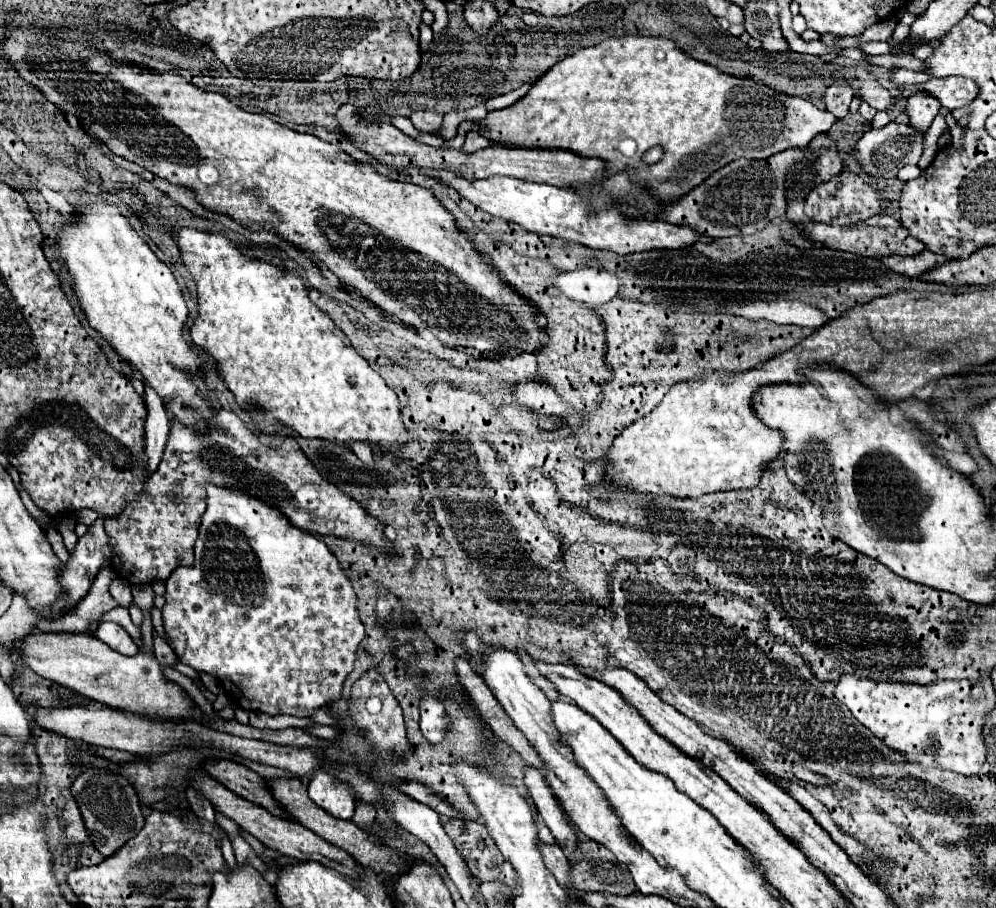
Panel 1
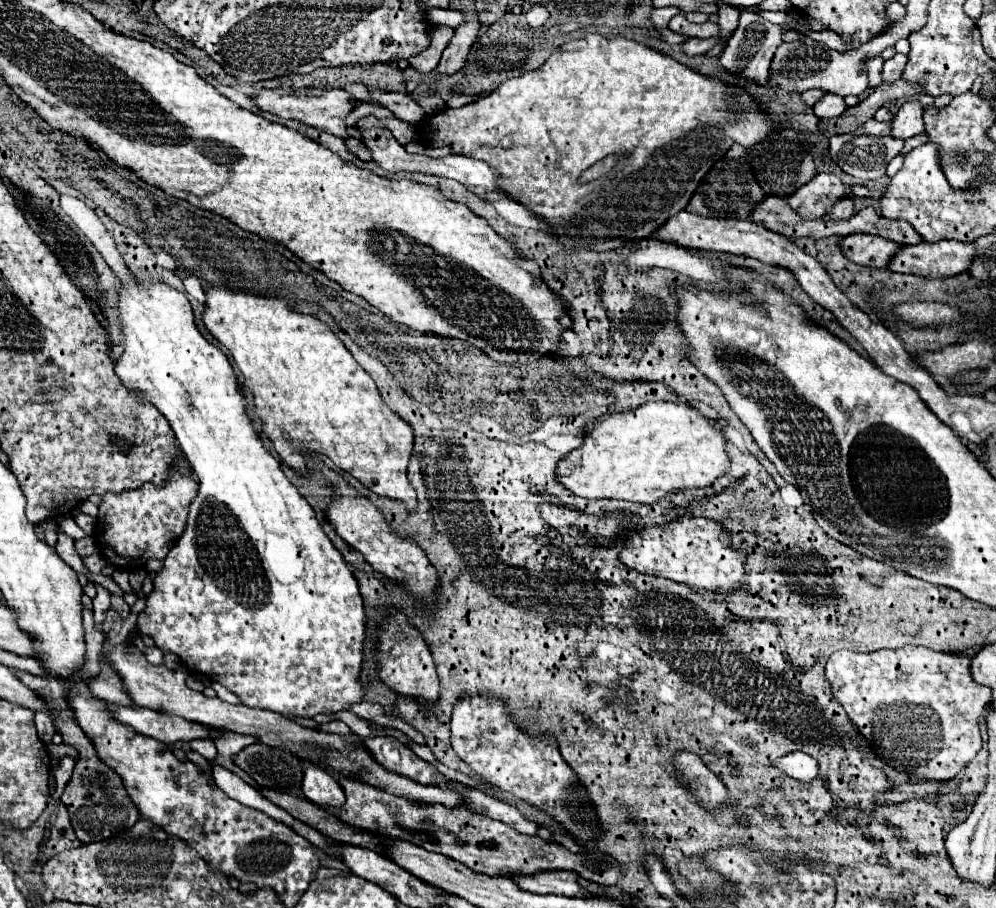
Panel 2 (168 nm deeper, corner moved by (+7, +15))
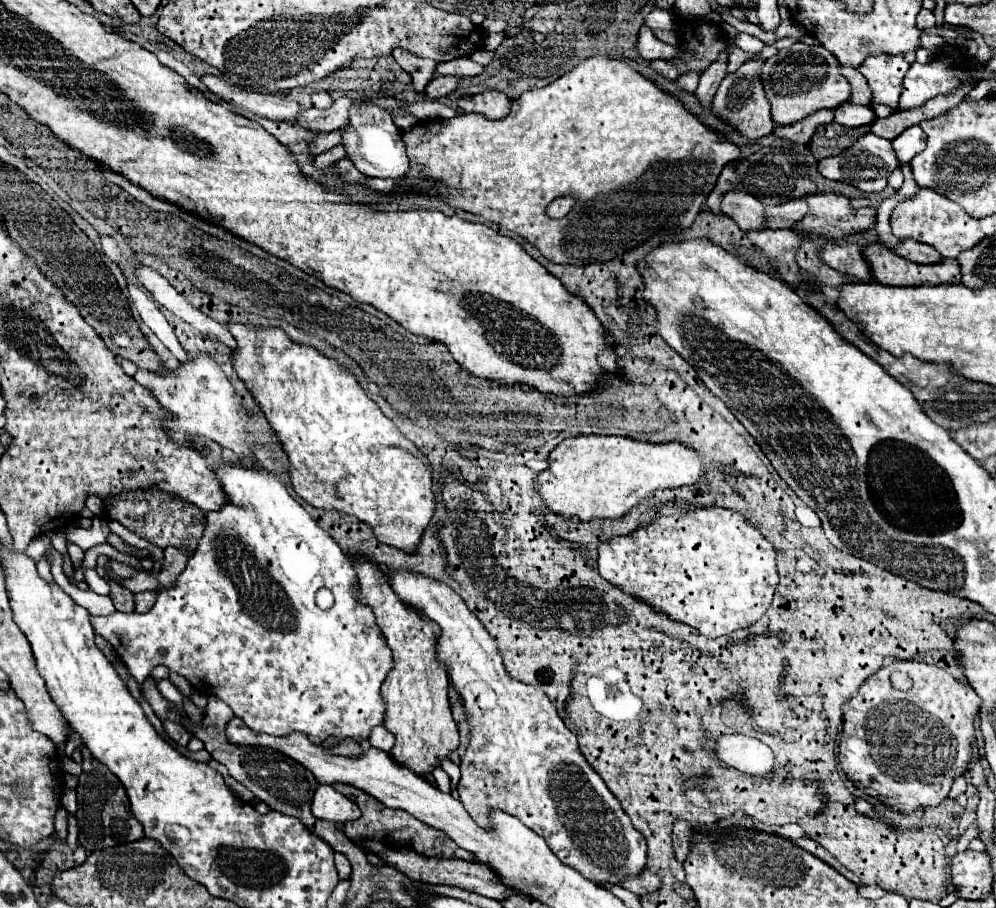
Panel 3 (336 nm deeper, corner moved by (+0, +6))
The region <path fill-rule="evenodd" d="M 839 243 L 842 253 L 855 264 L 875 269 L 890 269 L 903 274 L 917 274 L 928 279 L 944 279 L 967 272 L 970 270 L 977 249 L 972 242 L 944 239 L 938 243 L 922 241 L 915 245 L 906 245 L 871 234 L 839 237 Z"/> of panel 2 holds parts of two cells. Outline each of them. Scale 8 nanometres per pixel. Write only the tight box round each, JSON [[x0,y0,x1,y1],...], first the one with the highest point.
[[839,234,906,269],[887,239,976,279]]

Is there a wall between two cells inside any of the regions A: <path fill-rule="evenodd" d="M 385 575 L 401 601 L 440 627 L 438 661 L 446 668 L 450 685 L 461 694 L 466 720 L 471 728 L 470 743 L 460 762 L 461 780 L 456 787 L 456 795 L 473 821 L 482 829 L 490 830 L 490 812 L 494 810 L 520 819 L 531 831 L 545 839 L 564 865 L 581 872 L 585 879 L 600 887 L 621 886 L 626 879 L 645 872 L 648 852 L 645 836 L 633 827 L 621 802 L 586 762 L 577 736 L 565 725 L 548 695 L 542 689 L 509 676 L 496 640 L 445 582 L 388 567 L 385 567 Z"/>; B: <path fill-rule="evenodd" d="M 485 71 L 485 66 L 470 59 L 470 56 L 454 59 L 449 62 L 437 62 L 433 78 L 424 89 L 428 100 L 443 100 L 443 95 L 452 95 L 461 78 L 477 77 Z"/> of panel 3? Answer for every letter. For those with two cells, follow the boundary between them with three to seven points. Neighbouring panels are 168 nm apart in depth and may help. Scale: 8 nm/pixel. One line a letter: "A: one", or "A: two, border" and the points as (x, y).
A: one
B: two, border (433, 78), (445, 75), (460, 78)

